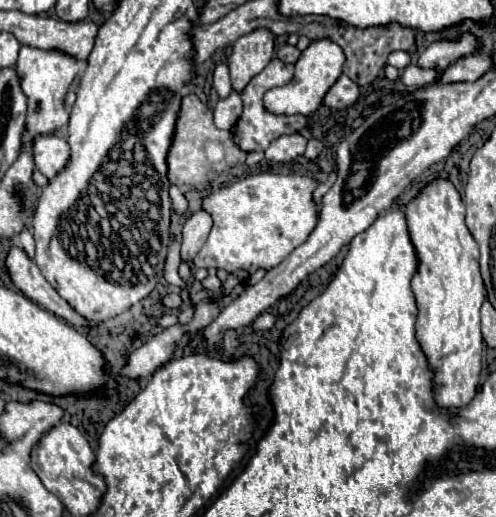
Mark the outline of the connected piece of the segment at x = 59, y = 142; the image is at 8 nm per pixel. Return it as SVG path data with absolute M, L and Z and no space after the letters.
M39 136L35 140L35 166L43 172L49 180L55 178L71 160L71 148L67 140L57 136Z

